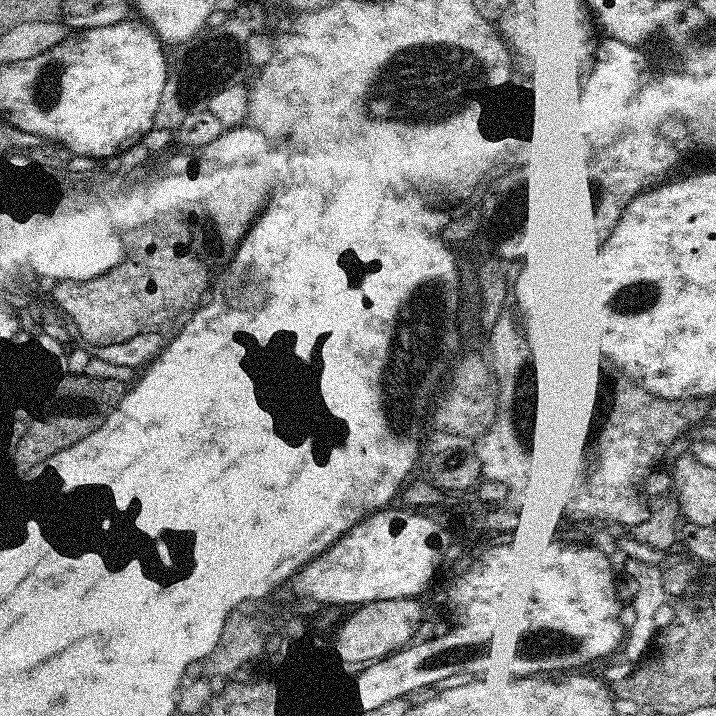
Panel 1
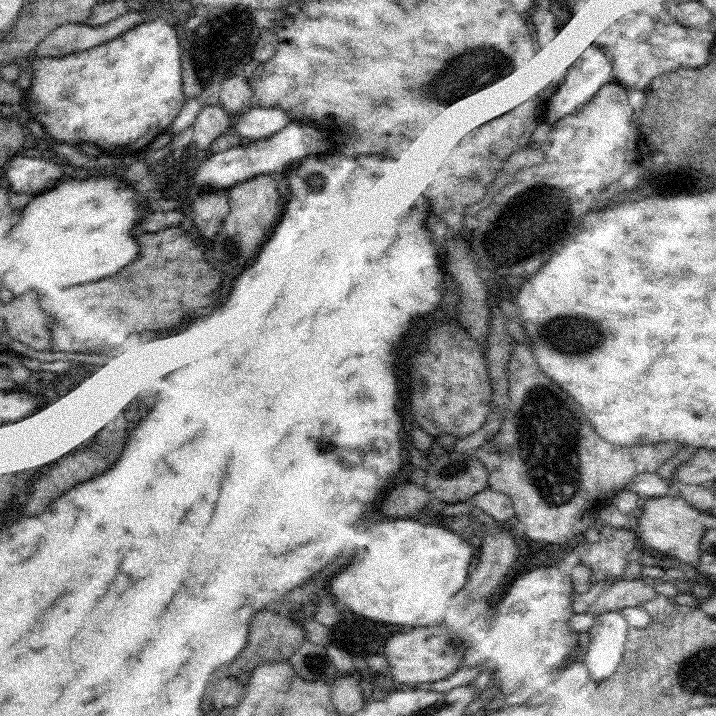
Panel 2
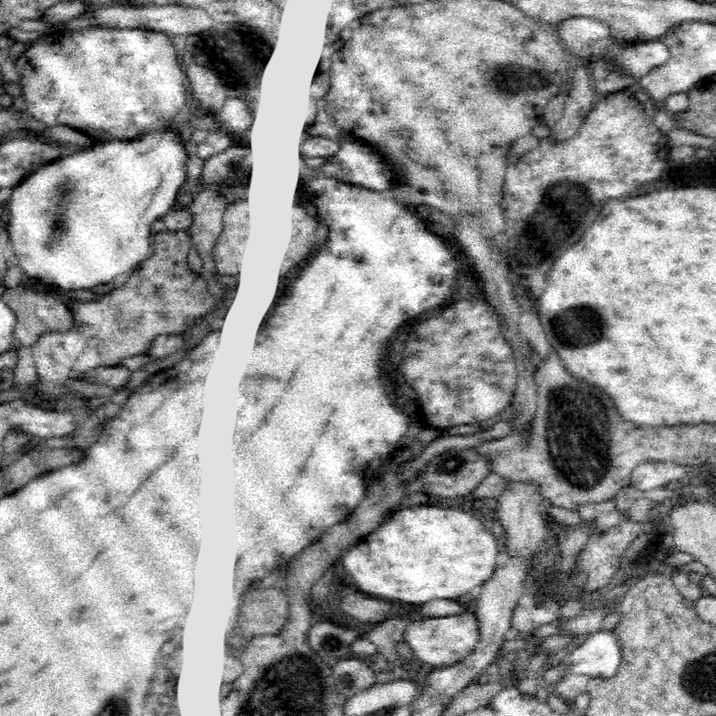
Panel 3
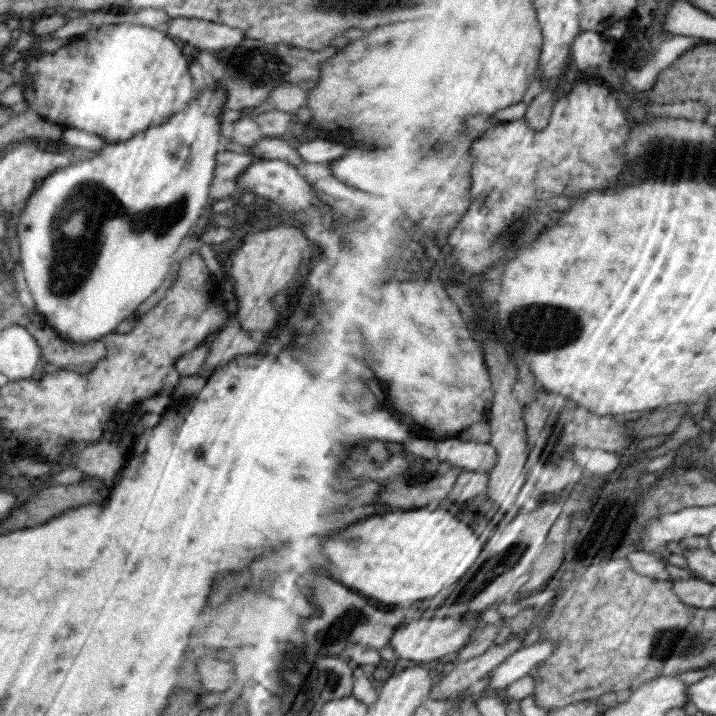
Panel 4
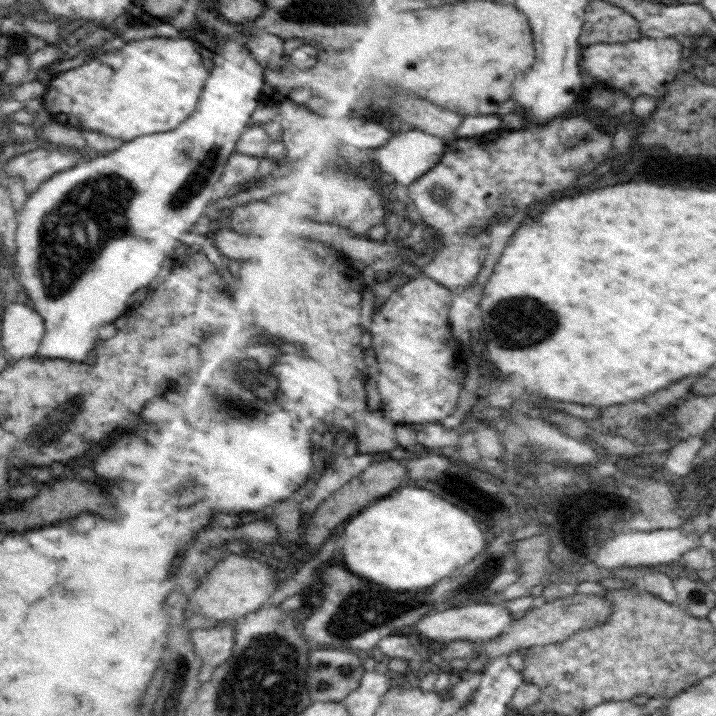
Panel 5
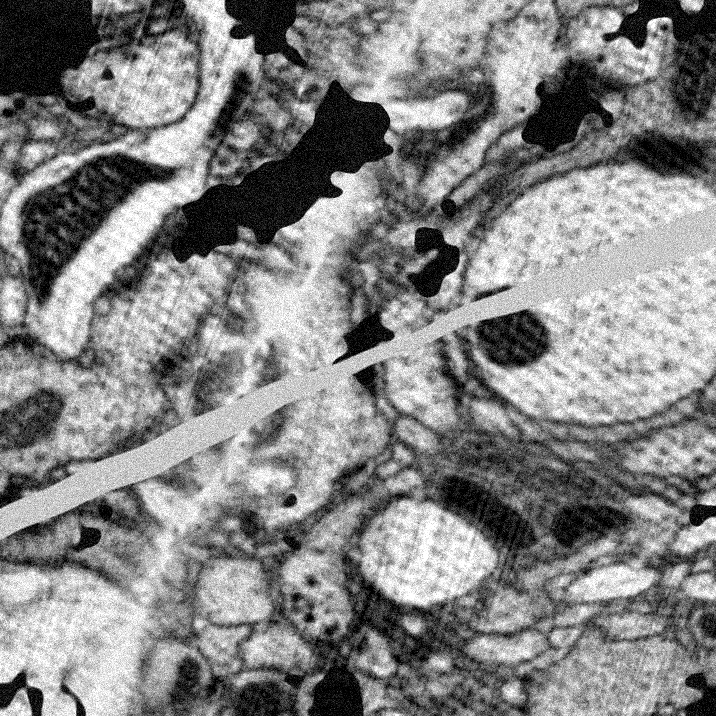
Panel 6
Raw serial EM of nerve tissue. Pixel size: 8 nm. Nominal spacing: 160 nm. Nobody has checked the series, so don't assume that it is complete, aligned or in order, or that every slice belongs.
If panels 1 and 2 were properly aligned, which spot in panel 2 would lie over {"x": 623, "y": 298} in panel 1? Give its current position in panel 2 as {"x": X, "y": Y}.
{"x": 583, "y": 328}

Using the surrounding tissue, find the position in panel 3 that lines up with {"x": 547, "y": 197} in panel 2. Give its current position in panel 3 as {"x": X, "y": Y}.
{"x": 570, "y": 189}

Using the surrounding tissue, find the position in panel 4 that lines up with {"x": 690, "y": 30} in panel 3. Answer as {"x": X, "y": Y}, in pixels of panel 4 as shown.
{"x": 651, "y": 3}

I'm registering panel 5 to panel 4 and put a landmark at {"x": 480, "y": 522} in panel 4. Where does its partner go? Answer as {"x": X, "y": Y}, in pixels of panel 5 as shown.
{"x": 471, "y": 507}

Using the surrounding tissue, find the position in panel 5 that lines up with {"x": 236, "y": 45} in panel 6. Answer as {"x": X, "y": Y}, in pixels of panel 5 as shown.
{"x": 241, "y": 57}

